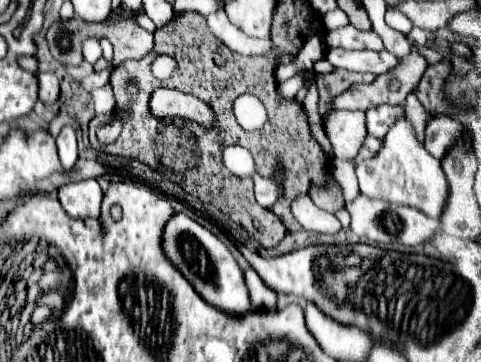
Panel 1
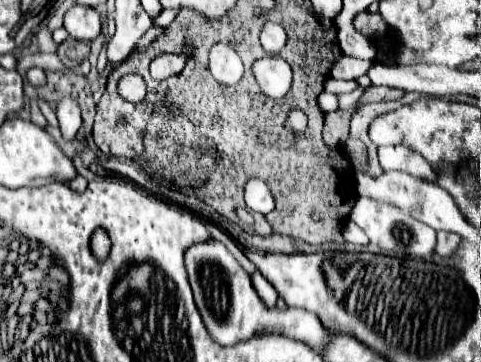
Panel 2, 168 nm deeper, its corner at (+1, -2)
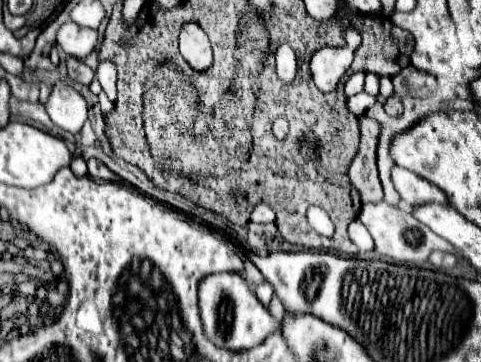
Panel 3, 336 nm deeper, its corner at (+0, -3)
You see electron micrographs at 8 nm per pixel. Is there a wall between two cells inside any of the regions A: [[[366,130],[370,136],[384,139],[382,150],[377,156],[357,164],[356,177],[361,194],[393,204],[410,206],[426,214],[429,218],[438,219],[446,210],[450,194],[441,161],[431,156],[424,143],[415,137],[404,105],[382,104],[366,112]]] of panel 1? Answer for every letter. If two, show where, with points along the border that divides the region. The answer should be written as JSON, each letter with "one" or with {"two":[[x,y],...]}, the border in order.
{"A":{"two":[[404,114],[394,122],[385,134],[384,139]]}}

